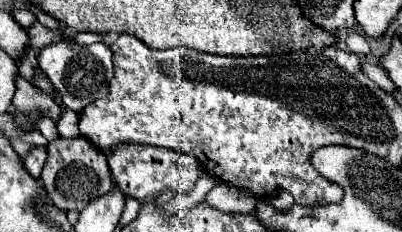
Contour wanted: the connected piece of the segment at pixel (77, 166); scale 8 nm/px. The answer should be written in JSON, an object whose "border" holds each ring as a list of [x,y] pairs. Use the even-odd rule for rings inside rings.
{"border":[[[83,136],[57,138],[57,140],[49,142],[47,152],[49,152],[49,156],[47,156],[47,162],[45,162],[45,168],[41,174],[41,182],[47,190],[47,196],[59,210],[63,210],[63,212],[79,210],[81,212],[85,206],[89,206],[89,202],[109,194],[115,188],[105,154],[101,154],[101,150],[97,150],[87,138],[83,138]]]}

